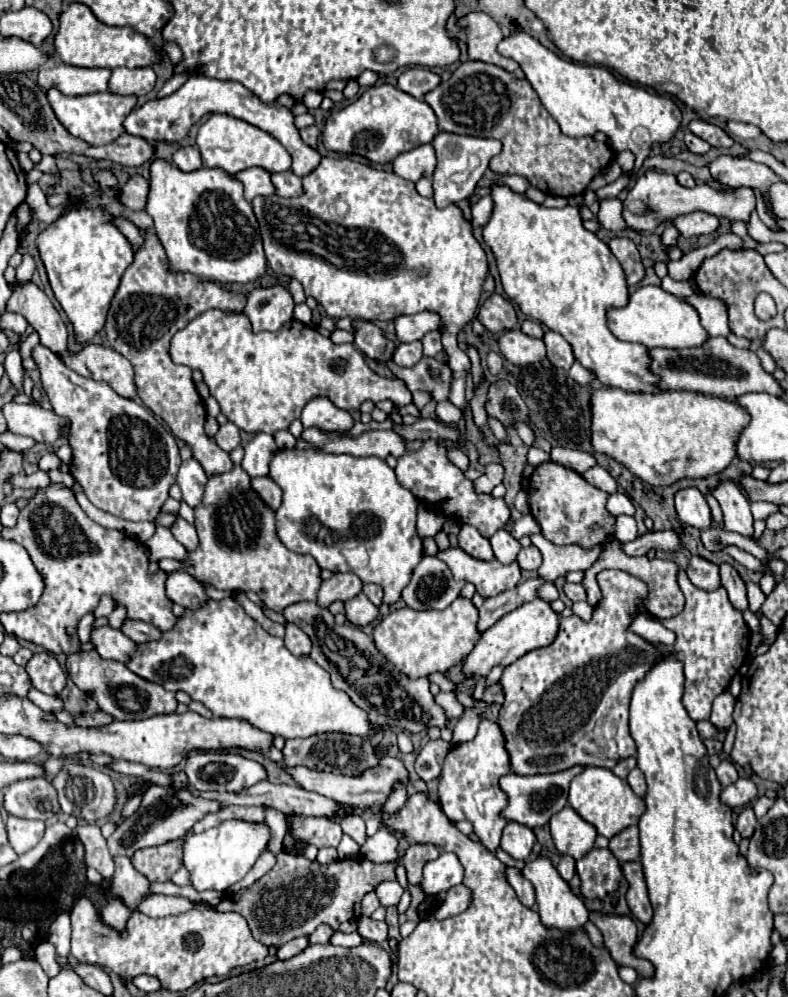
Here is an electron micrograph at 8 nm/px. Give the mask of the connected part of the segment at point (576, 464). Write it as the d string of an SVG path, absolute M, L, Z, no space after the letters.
M552 447L550 457L552 457L554 463L560 463L560 465L572 469L572 471L578 471L578 473L584 473L590 467L598 465L596 459L590 453L574 451L574 449L566 449L566 447Z

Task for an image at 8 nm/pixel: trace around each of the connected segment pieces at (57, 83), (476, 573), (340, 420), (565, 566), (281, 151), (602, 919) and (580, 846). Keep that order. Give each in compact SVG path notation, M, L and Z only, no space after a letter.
M58 63L54 67L42 67L38 71L38 85L44 91L56 87L60 93L68 97L108 91L108 79L110 69L86 69L66 63Z
M462 549L440 551L438 557L452 569L456 579L464 579L476 587L476 593L484 599L494 597L502 591L510 591L520 581L518 563L504 565L500 561L478 561L466 555Z
M316 397L306 403L300 417L304 429L318 427L322 431L350 431L354 427L354 419L348 411L338 409L328 397Z
M530 535L532 543L542 551L544 563L538 569L538 575L544 577L546 581L554 581L560 575L566 575L570 571L584 571L588 569L600 553L600 547L556 547L552 541L544 539L542 535Z
M212 113L198 129L196 145L200 149L204 167L208 169L222 169L230 175L248 169L248 167L262 167L270 173L282 173L290 169L290 155L286 149L272 139L266 131L260 131L258 127L252 127L250 123L244 123L242 119L224 115L224 113Z
M592 913L590 919L600 929L604 937L604 945L610 949L612 959L624 967L632 967L638 973L638 979L652 979L652 963L634 955L636 947L636 923L630 917L618 915L600 915Z
M570 805L550 819L550 831L556 849L574 859L582 859L594 847L594 839L598 835L596 829L586 823Z

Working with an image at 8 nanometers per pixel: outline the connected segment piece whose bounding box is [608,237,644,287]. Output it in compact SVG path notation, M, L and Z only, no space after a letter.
M616 237L608 245L610 245L612 253L618 257L618 261L622 263L622 267L626 271L628 285L638 287L638 283L644 279L644 265L642 265L636 245L626 237Z

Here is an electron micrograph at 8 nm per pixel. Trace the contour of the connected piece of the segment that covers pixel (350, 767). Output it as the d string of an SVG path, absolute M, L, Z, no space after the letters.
M324 733L324 735L312 735L306 739L288 739L284 749L284 765L286 767L308 767L316 771L328 771L336 775L360 775L362 771L378 765L378 759L374 755L374 747L364 737L344 735L344 733Z

